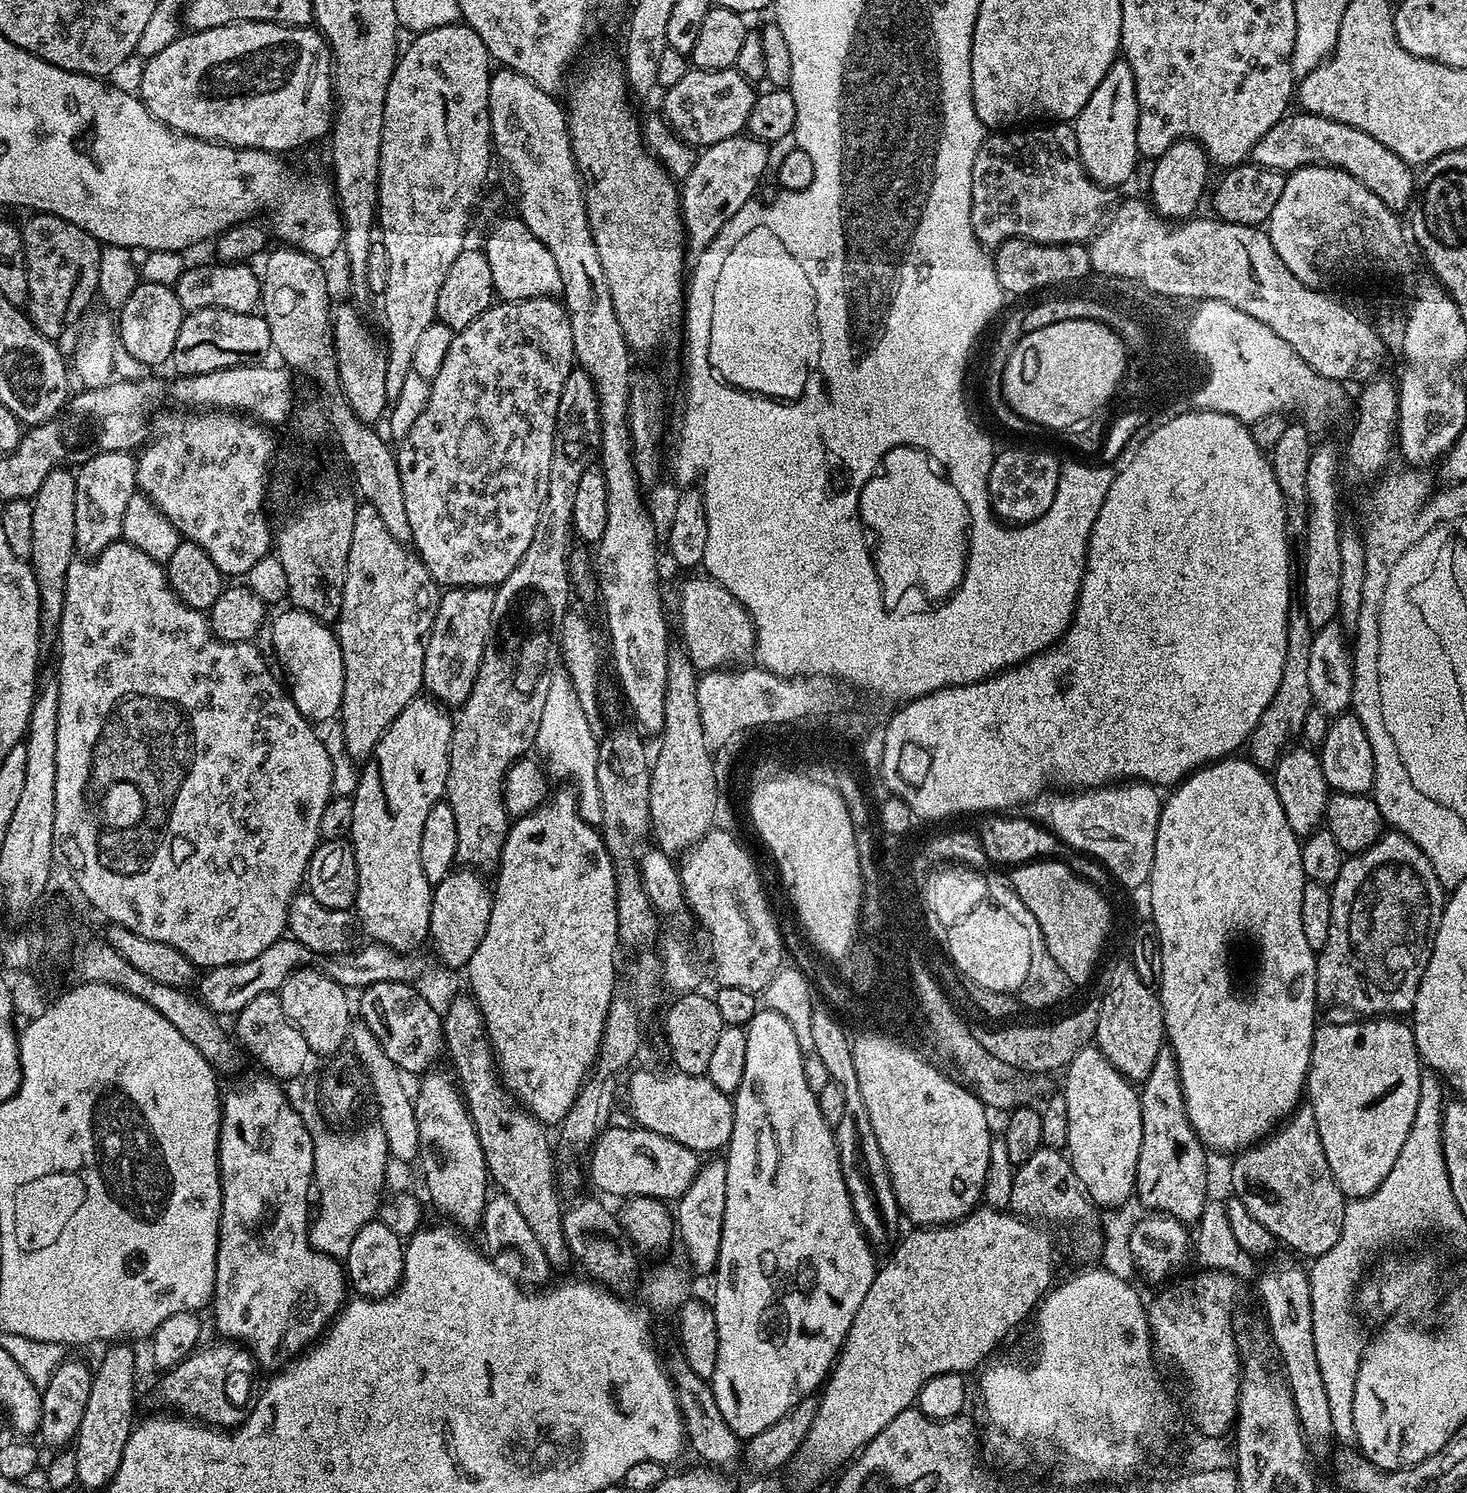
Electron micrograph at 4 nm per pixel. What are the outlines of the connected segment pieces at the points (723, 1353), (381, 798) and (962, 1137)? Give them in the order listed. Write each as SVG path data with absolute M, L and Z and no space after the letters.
M769 1008L757 1010L754 1018L746 1025L745 1036L745 1070L741 1084L734 1093L734 1130L726 1149L726 1214L722 1222L722 1242L714 1273L716 1293L710 1299L710 1307L716 1313L718 1322L718 1363L714 1366L710 1381L714 1402L718 1402L722 1418L726 1418L726 1426L730 1426L730 1430L741 1438L762 1434L766 1426L774 1426L778 1418L785 1416L791 1408L813 1395L825 1383L828 1373L836 1363L836 1357L840 1354L840 1348L844 1345L844 1336L854 1322L854 1314L858 1314L858 1306L862 1306L862 1298L866 1298L866 1290L870 1290L870 1282L874 1282L878 1267L878 1259L872 1253L875 1252L873 1245L868 1243L867 1236L860 1228L854 1206L850 1202L850 1194L846 1190L846 1182L842 1178L836 1133L833 1125L828 1124L826 1118L822 1118L822 1110L816 1101L817 1089L808 1085L808 1076L804 1073L806 1054L798 1046L798 1038L790 1022L786 1022L782 1014Z
M421 694L390 722L359 773L354 795L354 826L350 843L358 866L358 894L354 916L364 927L369 941L384 944L405 954L429 939L430 906L433 885L422 874L422 826L435 804L445 799L448 787L448 743L452 737L453 717L445 705Z
M878 1031L872 1035L857 1035L852 1040L852 1053L854 1054L854 1071L858 1074L858 1086L862 1090L862 1102L866 1102L866 1110L870 1114L870 1126L874 1126L874 1138L878 1138L878 1146L882 1150L882 1158L886 1158L888 1173L892 1179L892 1189L896 1195L896 1205L905 1217L909 1216L916 1226L939 1226L941 1224L953 1224L955 1220L961 1220L968 1215L973 1208L981 1203L984 1183L986 1182L986 1170L990 1166L990 1146L994 1139L994 1133L988 1129L989 1109L980 1101L972 1088L963 1083L955 1084L948 1076L943 1076L941 1069L936 1066L926 1066L923 1059L918 1058L915 1051L906 1045L900 1045L894 1040L891 1044L884 1044L884 1032Z

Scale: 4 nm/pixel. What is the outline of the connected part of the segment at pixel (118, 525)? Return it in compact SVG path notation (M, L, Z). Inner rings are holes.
M97 451L80 469L75 469L76 489L74 490L74 534L76 552L84 558L97 556L102 550L115 543L122 535L124 511L132 495L138 492L136 487L136 462L131 451Z

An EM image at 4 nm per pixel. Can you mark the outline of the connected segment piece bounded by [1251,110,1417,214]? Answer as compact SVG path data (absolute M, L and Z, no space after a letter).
M1303 110L1289 114L1279 120L1254 146L1251 159L1261 168L1271 168L1273 172L1285 174L1296 172L1311 164L1327 164L1329 168L1341 168L1349 172L1358 182L1362 182L1393 212L1403 213L1414 199L1417 177L1413 169L1394 150L1382 146L1370 134L1349 124L1334 122L1325 116L1316 116Z

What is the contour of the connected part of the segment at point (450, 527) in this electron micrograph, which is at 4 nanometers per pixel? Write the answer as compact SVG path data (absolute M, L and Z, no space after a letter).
M537 298L534 300L506 300L493 303L491 308L487 308L470 326L466 326L461 332L455 333L450 342L450 350L446 350L446 358L442 362L442 370L430 382L429 400L425 404L425 409L408 425L408 433L404 436L400 448L395 449L396 465L398 474L402 478L402 499L406 501L406 514L410 521L410 534L412 535L411 547L414 549L420 561L430 570L430 574L435 578L436 583L448 588L486 588L489 586L499 586L503 580L522 562L522 554L526 554L530 546L530 538L534 538L534 526L538 526L538 514L542 510L542 502L546 502L546 486L550 486L550 458L554 454L554 430L556 429L556 419L558 418L558 402L562 398L562 390L566 386L566 378L574 370L576 355L574 354L574 334L570 331L570 318L568 311L565 310L563 303L556 298Z

